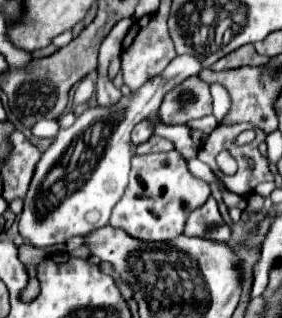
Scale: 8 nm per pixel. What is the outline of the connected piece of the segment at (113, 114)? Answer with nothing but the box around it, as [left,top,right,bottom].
[19,56,201,248]

